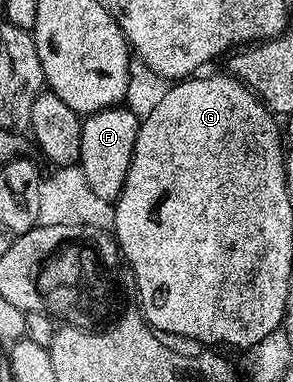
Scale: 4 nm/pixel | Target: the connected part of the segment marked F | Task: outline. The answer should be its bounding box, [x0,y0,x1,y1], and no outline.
[80,105,141,203]

